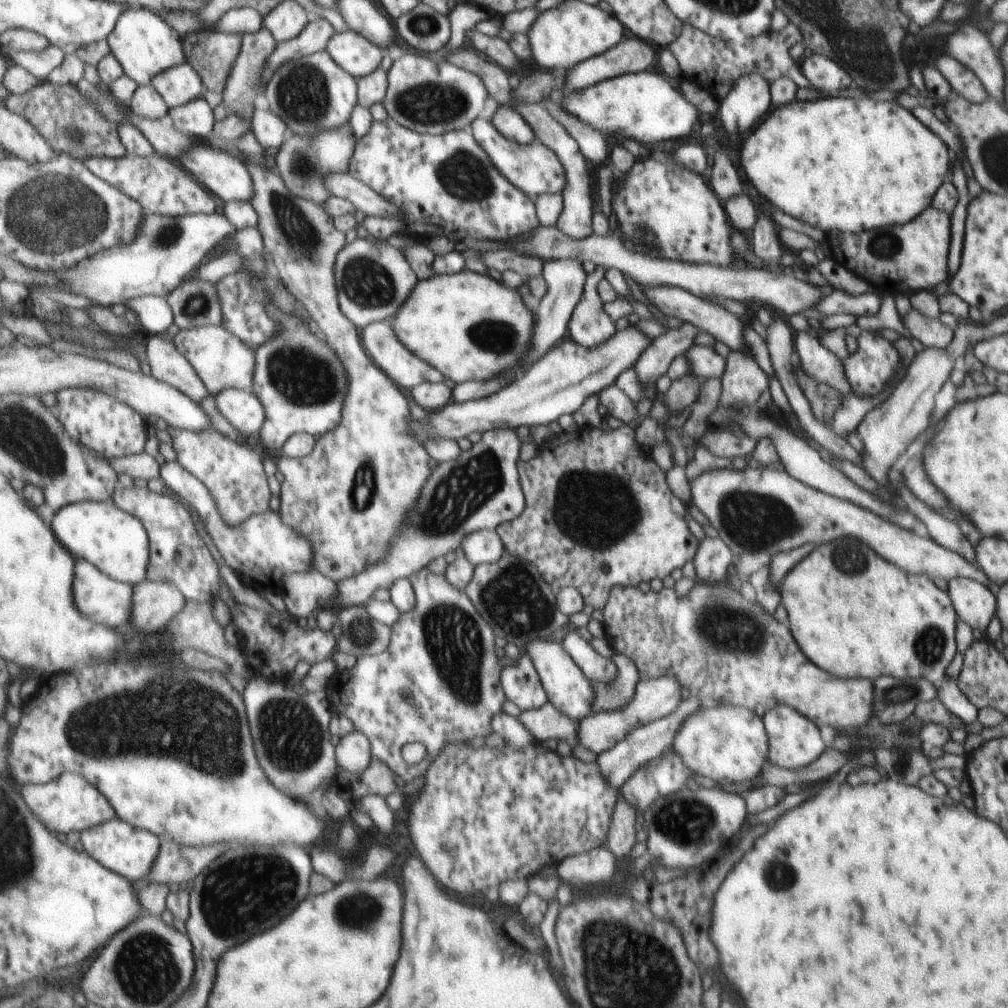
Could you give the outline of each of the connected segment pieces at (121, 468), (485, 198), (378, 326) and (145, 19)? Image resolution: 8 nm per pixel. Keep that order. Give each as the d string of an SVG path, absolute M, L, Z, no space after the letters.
M141 453L122 458L105 456L105 460L109 460L109 464L113 466L113 470L117 472L117 475L127 475L135 483L144 483L152 478L163 481L163 478L161 478L161 466L163 466L164 462L161 457Z
M387 117L382 122L375 120L367 136L365 136L361 142L358 142L357 148L355 148L355 154L353 154L353 158L351 158L350 174L353 174L357 180L361 180L361 182L367 184L370 188L373 188L375 192L381 193L383 198L387 198L391 204L395 204L399 210L403 210L403 212L407 214L405 218L399 218L399 220L393 220L393 218L389 220L387 216L360 216L360 225L367 230L370 238L378 240L379 242L397 235L404 235L424 241L444 235L456 243L456 251L465 251L469 249L477 250L477 248L481 248L483 240L505 240L506 238L513 238L520 234L525 234L525 232L537 229L540 226L539 216L537 216L537 210L535 210L534 198L529 197L525 192L516 188L505 176L503 176L501 172L499 172L497 168L495 168L495 164L491 162L489 154L487 154L487 152L477 144L477 140L473 138L469 130L453 130L451 132L445 132L445 134L441 134L439 136L433 136L429 134L417 134L417 132L413 132L413 130L409 130L409 128L399 125L399 122L397 122L397 120L393 120L393 118Z
M391 321L373 322L362 330L362 335L364 348L370 358L401 388L411 390L425 382L444 382L446 377L437 368L433 368L403 346L403 342L397 338L391 326Z
M131 8L122 16L107 40L110 53L121 62L125 75L135 81L137 86L152 85L155 76L163 76L163 72L188 64L182 34L147 9Z

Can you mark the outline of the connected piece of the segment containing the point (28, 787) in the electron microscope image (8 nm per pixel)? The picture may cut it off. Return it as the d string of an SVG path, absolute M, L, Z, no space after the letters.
M63 772L62 776L54 779L55 782L46 784L23 784L23 798L27 798L27 804L31 812L35 812L37 820L43 820L47 828L59 834L81 834L89 828L103 824L107 820L117 818L113 806L109 800L89 782L85 782L85 776L81 773Z

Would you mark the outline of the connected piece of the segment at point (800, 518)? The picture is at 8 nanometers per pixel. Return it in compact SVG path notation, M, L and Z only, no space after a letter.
M751 464L742 471L735 465L729 470L717 468L696 476L689 486L691 504L709 520L710 526L717 531L716 538L729 548L732 556L751 552L753 556L757 554L765 558L765 554L771 557L803 544L819 546L837 538L855 538L863 540L869 548L875 548L883 560L899 564L899 568L907 568L907 572L925 574L930 579L939 578L946 582L953 578L967 578L987 584L987 588L995 584L981 568L969 564L957 552L938 546L929 537L915 536L889 520L885 522L869 510L817 492L787 476L783 470L771 470L771 466L755 468Z

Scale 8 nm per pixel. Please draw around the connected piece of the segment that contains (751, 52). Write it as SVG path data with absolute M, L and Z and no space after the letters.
M685 23L681 32L679 38L666 48L675 56L683 79L696 83L704 90L709 90L720 100L725 100L739 78L751 76L751 72L765 77L770 82L786 77L793 80L797 88L811 87L799 72L799 65L795 65L795 56L791 56L791 47L797 42L802 42L801 33L793 24L785 24L777 32L769 30L765 35L759 35L758 39L750 39L746 43L732 43L731 40L707 36L706 33Z

